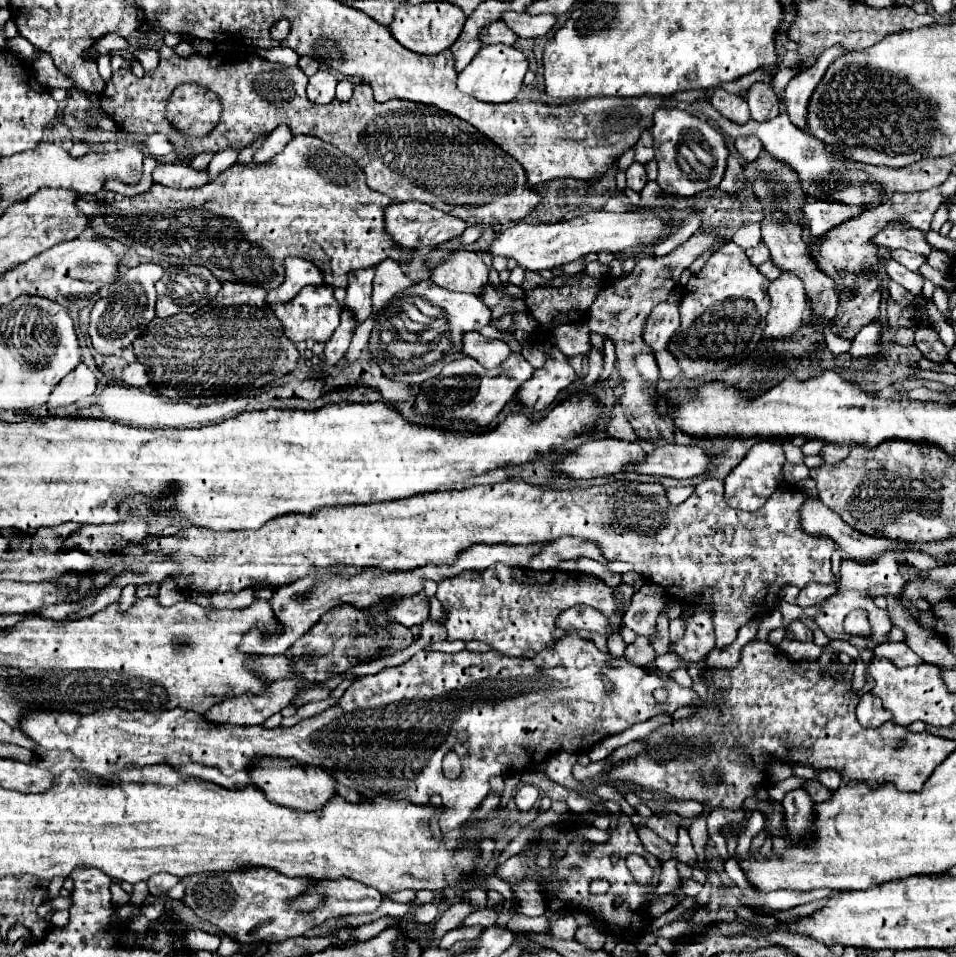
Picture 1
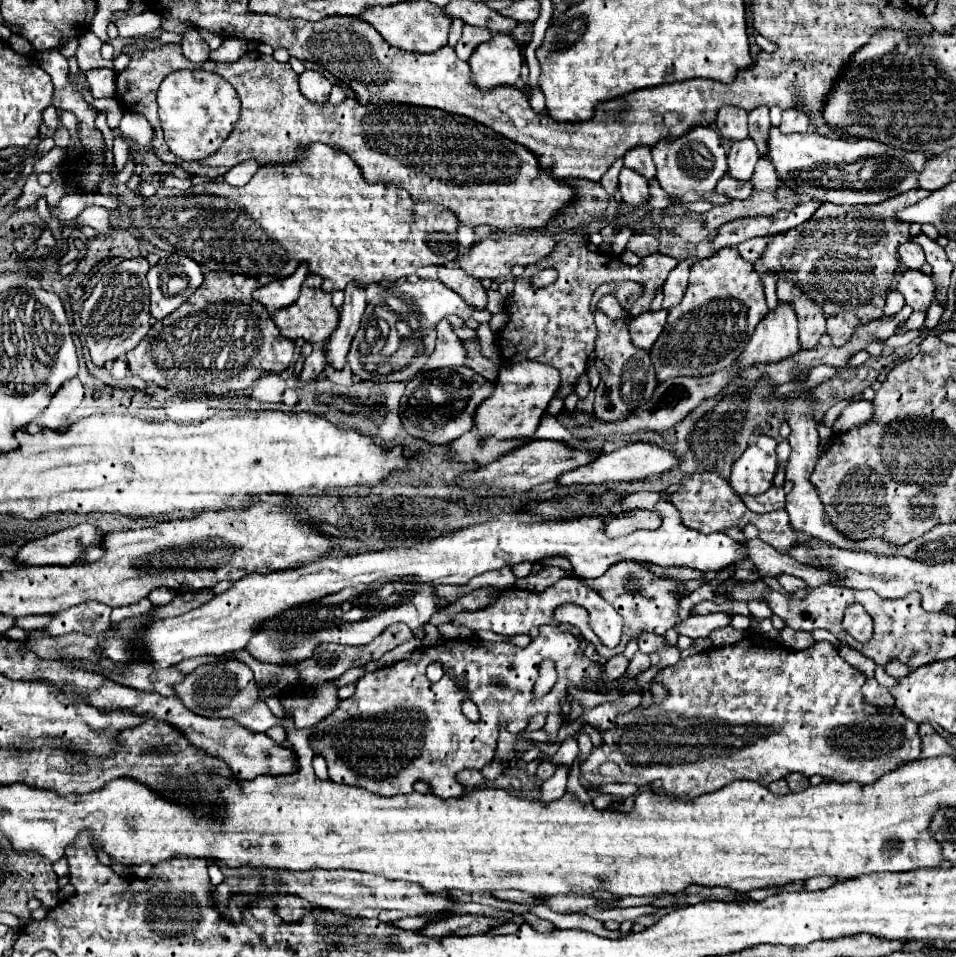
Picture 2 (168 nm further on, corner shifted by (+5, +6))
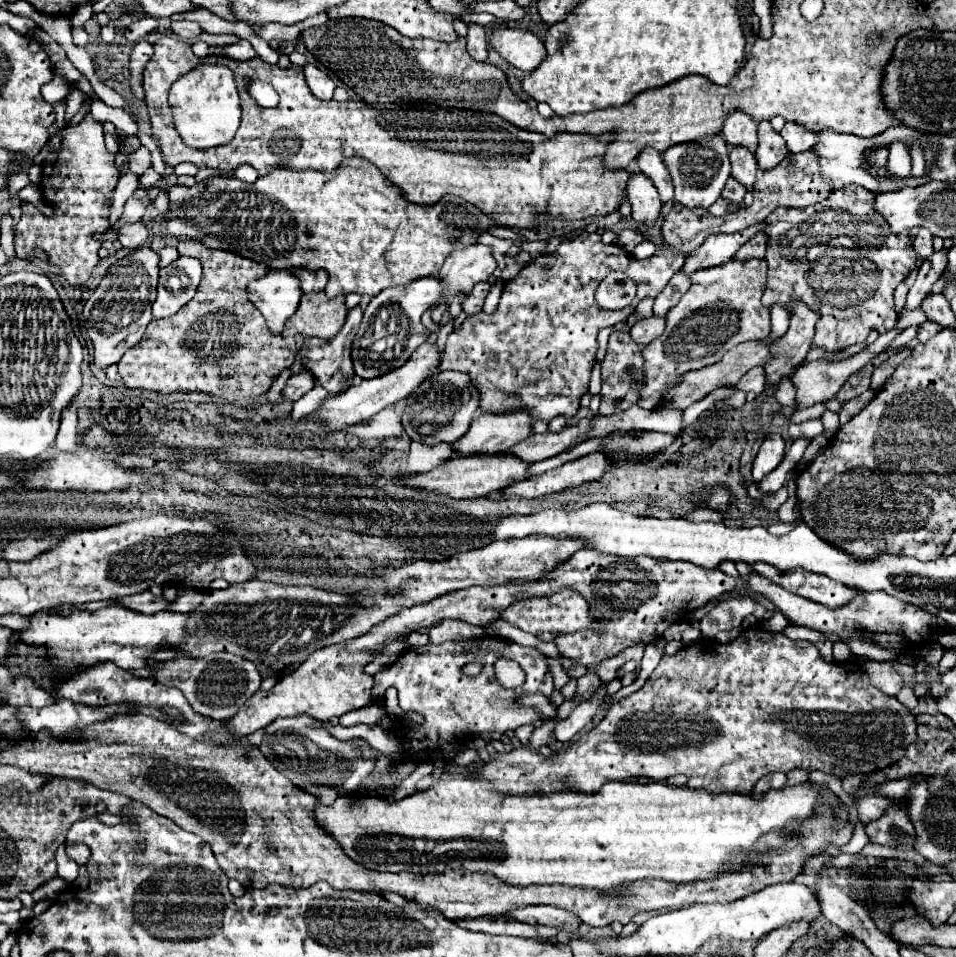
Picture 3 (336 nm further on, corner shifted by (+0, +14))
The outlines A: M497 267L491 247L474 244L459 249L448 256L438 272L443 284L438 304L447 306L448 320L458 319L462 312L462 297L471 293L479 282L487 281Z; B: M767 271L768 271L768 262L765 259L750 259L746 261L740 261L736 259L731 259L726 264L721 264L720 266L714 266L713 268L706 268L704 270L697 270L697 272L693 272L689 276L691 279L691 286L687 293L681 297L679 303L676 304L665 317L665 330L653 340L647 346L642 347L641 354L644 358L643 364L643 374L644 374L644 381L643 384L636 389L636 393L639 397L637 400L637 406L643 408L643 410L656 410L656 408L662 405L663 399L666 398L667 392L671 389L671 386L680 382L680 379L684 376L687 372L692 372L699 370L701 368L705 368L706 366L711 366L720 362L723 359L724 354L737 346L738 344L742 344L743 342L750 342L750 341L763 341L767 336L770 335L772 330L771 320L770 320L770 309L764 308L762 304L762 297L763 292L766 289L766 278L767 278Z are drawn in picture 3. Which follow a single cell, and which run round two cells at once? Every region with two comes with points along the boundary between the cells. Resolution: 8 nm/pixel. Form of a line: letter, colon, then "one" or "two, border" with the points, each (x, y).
A: one
B: one

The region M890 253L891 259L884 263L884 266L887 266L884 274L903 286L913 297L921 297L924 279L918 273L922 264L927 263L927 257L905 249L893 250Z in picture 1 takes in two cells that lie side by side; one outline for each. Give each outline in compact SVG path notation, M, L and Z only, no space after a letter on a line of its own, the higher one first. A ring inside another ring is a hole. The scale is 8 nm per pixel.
M897 249L890 252L892 260L896 260L902 266L905 266L908 270L912 272L919 273L922 264L927 263L927 257L919 255L917 253L909 252L905 249Z
M887 260L884 266L887 266L887 271L884 269L884 274L887 275L889 279L893 279L897 284L903 286L913 297L921 297L924 284L923 276L908 270L896 260Z

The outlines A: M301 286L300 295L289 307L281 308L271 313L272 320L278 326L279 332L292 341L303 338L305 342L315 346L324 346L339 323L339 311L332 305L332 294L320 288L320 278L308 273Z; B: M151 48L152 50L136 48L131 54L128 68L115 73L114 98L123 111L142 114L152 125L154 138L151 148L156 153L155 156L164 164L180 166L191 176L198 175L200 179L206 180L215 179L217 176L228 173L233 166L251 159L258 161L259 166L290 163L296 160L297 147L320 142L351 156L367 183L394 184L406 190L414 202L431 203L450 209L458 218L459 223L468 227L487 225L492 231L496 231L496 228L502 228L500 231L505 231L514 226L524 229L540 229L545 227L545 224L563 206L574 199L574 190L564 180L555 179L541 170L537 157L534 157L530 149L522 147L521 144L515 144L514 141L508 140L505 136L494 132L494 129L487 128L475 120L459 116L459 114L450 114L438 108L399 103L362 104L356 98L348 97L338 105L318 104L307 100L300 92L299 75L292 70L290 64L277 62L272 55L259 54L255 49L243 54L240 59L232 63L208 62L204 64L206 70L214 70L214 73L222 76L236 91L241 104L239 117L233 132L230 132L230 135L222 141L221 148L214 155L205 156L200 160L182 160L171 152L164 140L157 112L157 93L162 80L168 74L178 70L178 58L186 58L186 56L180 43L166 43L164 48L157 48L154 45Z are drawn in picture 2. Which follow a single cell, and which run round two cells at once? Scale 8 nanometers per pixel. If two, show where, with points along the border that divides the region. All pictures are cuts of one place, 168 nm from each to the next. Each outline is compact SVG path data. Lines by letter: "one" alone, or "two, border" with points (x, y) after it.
A: one
B: one

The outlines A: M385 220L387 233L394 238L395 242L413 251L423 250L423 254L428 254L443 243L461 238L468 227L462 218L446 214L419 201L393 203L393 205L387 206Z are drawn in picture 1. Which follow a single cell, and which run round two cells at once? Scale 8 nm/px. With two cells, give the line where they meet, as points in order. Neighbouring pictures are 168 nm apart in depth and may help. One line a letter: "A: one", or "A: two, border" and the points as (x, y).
A: one

